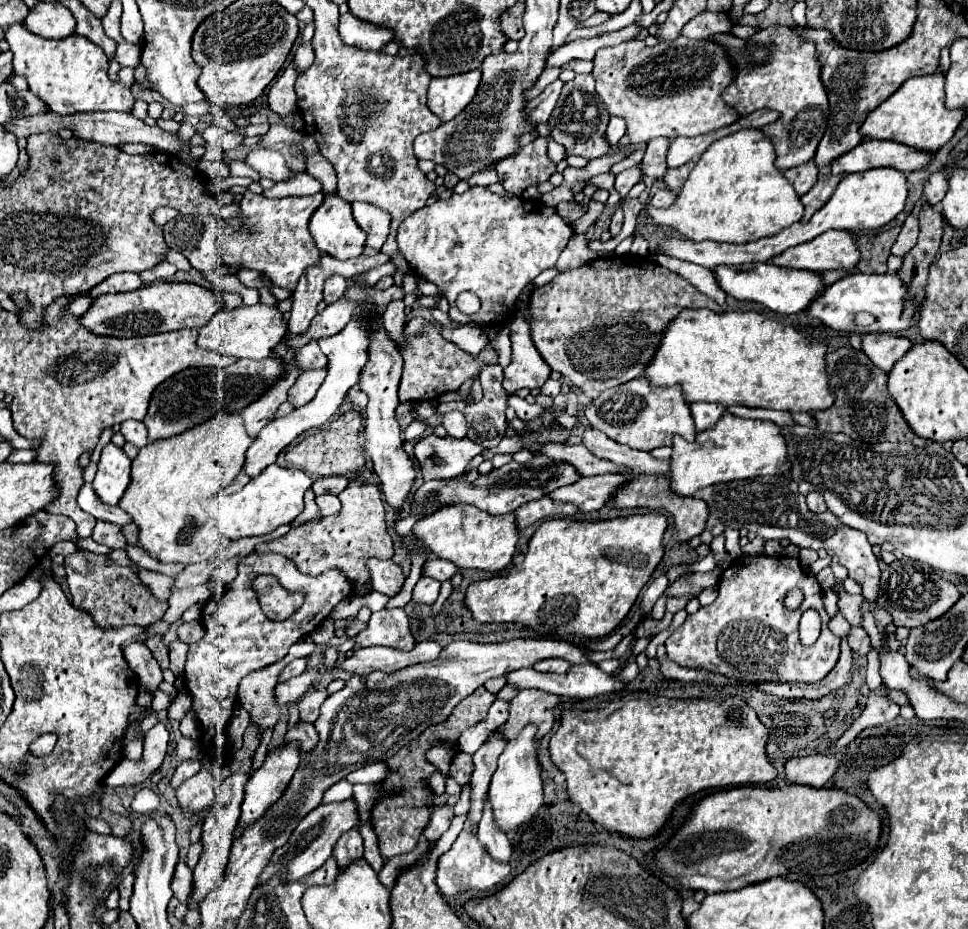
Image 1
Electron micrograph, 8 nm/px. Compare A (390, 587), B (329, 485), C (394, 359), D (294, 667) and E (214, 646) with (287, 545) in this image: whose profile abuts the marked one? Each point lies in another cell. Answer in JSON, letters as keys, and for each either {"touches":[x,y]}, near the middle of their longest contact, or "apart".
{"A":{"touches":[371,559]},"B":{"touches":[343,488]},"C":{"touches":[379,488]},"D":"apart","E":{"touches":[305,572]}}

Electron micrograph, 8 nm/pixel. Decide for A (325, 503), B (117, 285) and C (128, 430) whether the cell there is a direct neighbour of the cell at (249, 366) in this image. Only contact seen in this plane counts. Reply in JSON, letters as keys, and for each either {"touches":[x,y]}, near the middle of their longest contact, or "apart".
{"A":"apart","B":"apart","C":{"touches":[147,431]}}

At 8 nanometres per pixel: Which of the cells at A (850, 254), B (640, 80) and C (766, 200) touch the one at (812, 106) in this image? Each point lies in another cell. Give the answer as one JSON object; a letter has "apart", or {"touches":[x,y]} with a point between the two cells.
{"A":"apart","B":{"touches":[734,77]},"C":{"touches":[774,149]}}

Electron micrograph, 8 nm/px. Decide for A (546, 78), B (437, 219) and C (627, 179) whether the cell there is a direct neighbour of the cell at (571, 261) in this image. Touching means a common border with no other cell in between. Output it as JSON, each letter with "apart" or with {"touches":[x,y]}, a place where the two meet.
{"A":"apart","B":{"touches":[562,250]},"C":"apart"}

